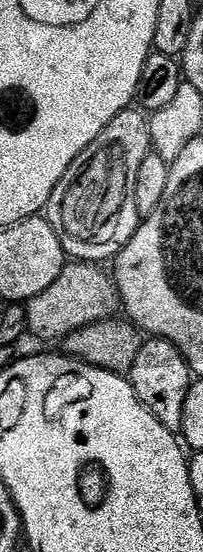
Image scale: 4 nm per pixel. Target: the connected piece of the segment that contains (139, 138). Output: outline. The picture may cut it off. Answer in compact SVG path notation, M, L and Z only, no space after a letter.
M141 110L121 112L71 162L67 174L59 178L59 186L49 199L47 219L63 246L66 257L77 262L112 261L137 233L139 217L135 206L135 177L143 158L151 155L153 142L149 120Z

